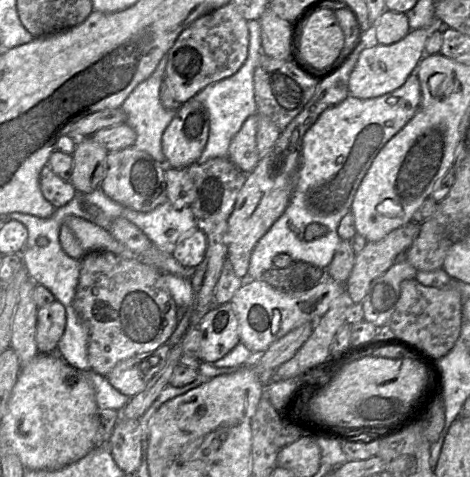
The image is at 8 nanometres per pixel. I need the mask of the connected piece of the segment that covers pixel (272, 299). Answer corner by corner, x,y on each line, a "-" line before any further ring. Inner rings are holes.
329,276
310,289
291,292
279,291
262,279
242,280
241,287
231,298
231,304
239,322
240,341
243,342
252,353
260,355
265,352
272,343
291,330
306,322
317,322
329,310
333,301
344,291
344,284
335,281

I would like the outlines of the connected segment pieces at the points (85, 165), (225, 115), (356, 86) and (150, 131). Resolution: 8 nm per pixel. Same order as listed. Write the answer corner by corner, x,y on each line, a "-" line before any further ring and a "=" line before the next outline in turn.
91,136
76,140
70,183
77,192
87,194
99,188
105,177
107,153
=
248,20
247,26
249,31
248,55
240,69
232,76
206,86
193,97
194,100
205,106
209,115
208,139
197,160
198,164
203,164
216,157
228,157
231,140
238,133
245,120
257,113
254,73
262,54
261,27
258,20
=
436,23
426,28
409,31
400,41
391,45
367,42
360,52
357,63
349,78
349,94
359,99
370,99
382,96
400,88
410,74
416,72
419,62
425,54
425,44
=
166,55
159,61
153,73
141,82
121,105
122,110
126,114
125,123
133,128
136,133
136,140
133,147
148,153
154,160
161,164
165,164
165,156
161,147
162,134
178,109
167,109
160,102
159,94
164,80
165,66

